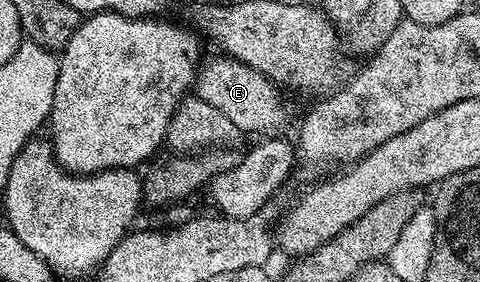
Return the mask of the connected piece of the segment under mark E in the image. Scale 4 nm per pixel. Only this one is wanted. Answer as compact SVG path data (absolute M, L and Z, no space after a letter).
M215 54L212 60L202 61L201 67L198 69L197 75L193 80L194 95L200 96L205 102L209 102L209 106L213 106L216 110L221 110L221 114L225 114L225 118L229 118L229 122L233 122L233 126L239 128L240 133L247 132L267 132L263 134L275 134L279 127L283 124L283 108L279 105L279 92L275 81L263 76L257 70L253 70L253 66L245 66L245 62L234 60L232 56L226 54Z

